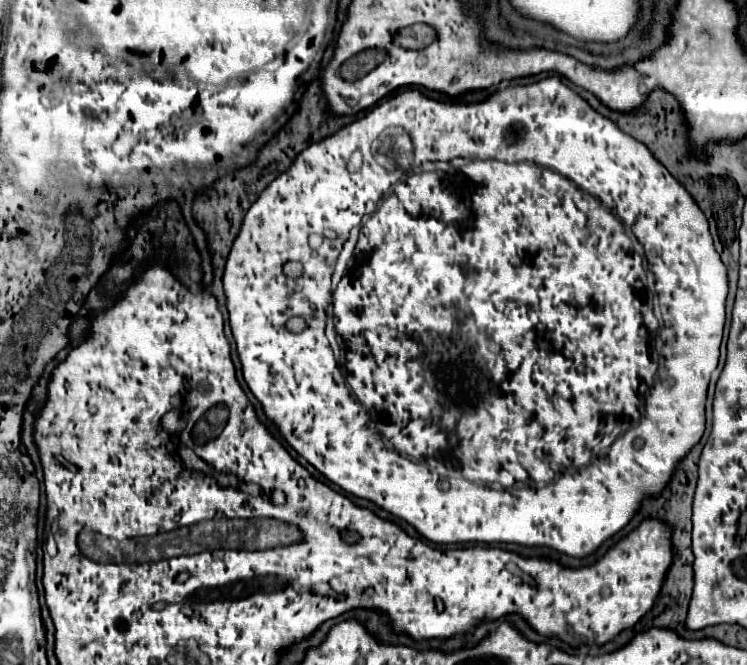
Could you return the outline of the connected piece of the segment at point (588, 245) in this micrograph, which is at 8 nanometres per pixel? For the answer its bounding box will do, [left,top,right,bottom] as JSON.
[224,75,728,559]

